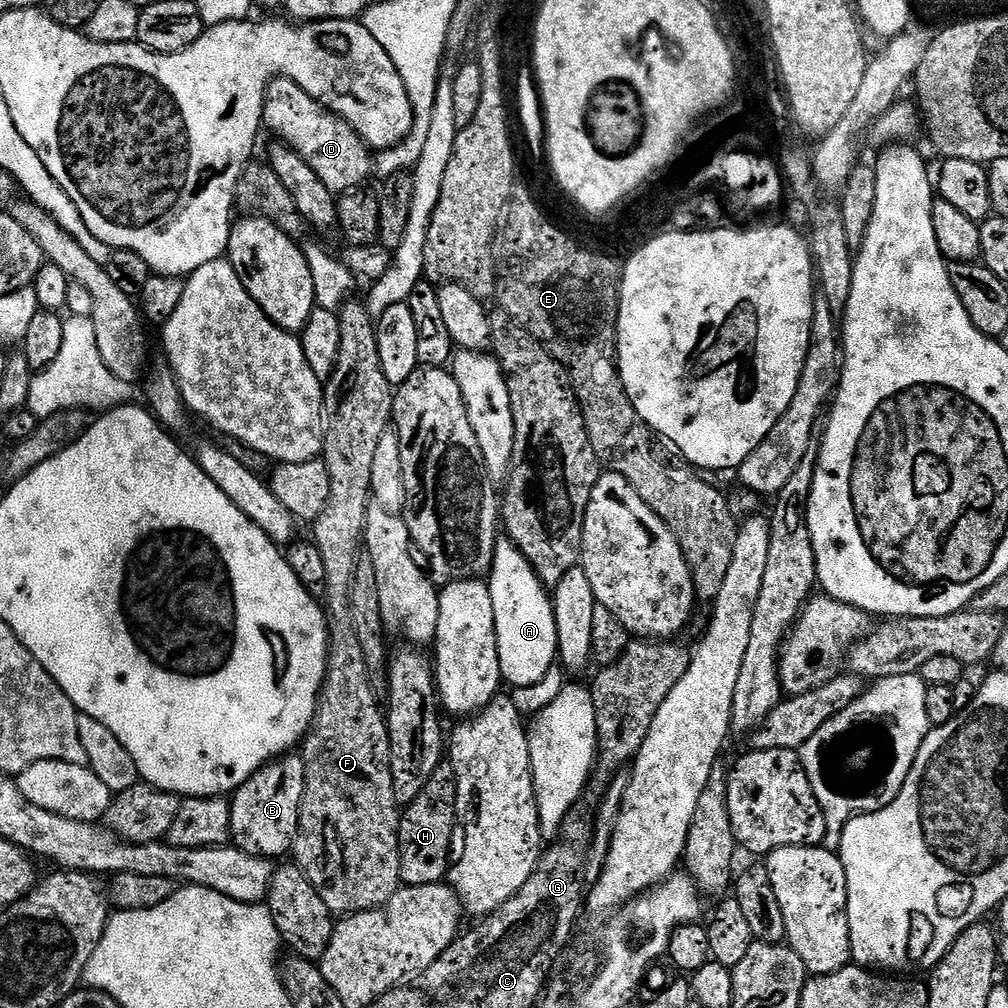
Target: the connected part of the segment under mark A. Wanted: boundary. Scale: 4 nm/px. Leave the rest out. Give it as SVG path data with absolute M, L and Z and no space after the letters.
M507 538L497 539L492 571L486 583L494 602L494 626L503 683L510 684L513 689L534 687L546 678L558 660L558 630L555 628L553 601L528 559Z

